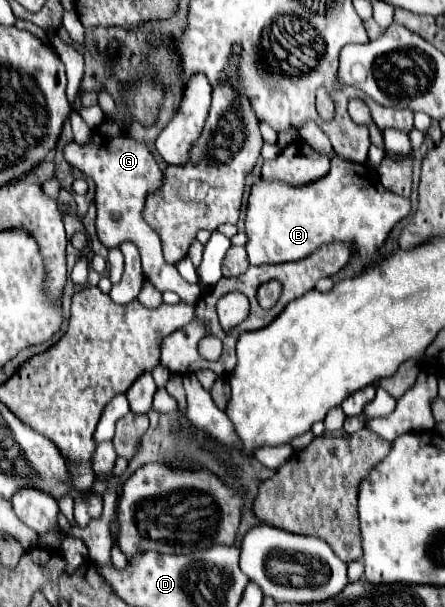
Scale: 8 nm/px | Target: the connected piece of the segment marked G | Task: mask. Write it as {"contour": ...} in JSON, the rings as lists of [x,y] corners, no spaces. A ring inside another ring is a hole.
{"contour":[[[105,119],[91,135],[91,139],[85,145],[79,145],[75,141],[67,143],[65,159],[83,171],[87,177],[91,177],[97,185],[95,193],[95,205],[97,205],[97,235],[105,247],[119,247],[123,241],[131,241],[139,247],[141,261],[143,261],[143,273],[145,277],[163,293],[163,291],[175,291],[181,301],[195,303],[201,295],[199,285],[187,283],[175,265],[167,263],[163,259],[161,251],[161,239],[154,230],[147,225],[142,217],[145,197],[155,193],[159,185],[163,185],[163,171],[153,159],[151,151],[145,143],[133,139],[129,133],[125,133],[123,125]]]}

